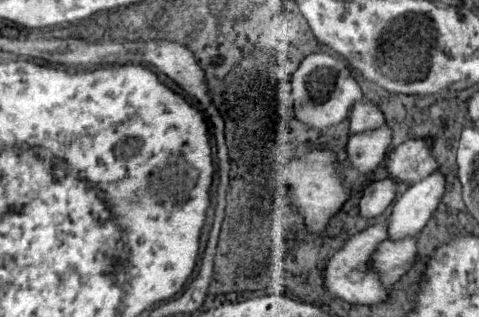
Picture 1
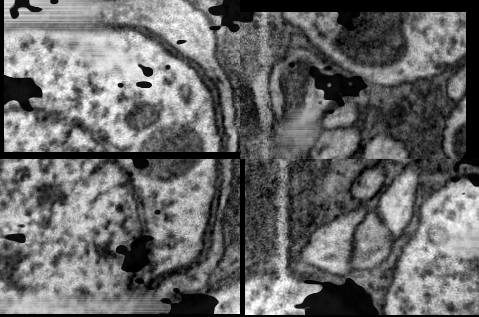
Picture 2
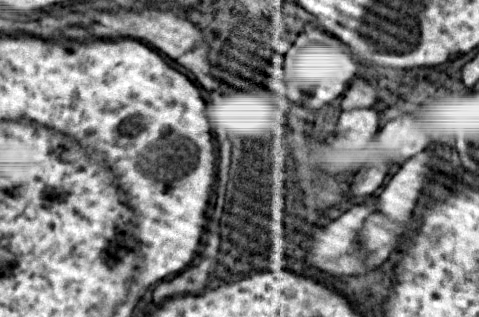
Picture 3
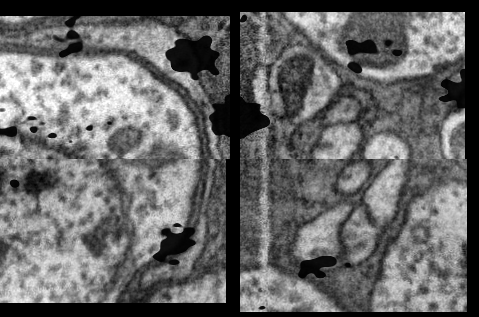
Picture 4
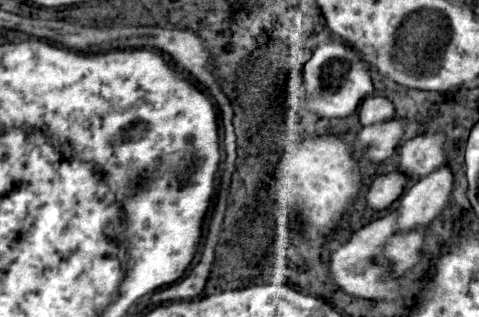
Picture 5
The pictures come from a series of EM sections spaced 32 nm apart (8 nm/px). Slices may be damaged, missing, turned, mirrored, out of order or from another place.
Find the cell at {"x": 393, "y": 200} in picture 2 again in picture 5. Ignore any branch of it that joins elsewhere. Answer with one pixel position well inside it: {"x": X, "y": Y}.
{"x": 426, "y": 200}

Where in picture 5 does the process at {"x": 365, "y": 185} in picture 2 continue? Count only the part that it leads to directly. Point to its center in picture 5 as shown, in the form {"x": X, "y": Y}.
{"x": 387, "y": 189}

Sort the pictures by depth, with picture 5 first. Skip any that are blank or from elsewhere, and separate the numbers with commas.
5, 1, 3, 4, 2

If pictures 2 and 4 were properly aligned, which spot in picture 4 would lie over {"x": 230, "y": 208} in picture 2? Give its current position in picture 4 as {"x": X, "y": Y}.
{"x": 216, "y": 197}

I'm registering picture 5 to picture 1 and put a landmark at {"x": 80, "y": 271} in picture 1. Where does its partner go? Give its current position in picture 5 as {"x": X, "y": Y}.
{"x": 83, "y": 252}

